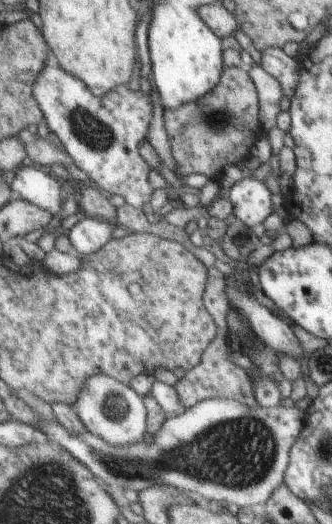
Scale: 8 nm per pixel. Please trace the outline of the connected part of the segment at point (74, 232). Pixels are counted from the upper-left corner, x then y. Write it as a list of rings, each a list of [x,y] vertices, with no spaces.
[[[86,215],[70,228],[68,235],[75,246],[74,250],[85,257],[96,254],[112,239],[112,230],[116,226],[103,218]]]

